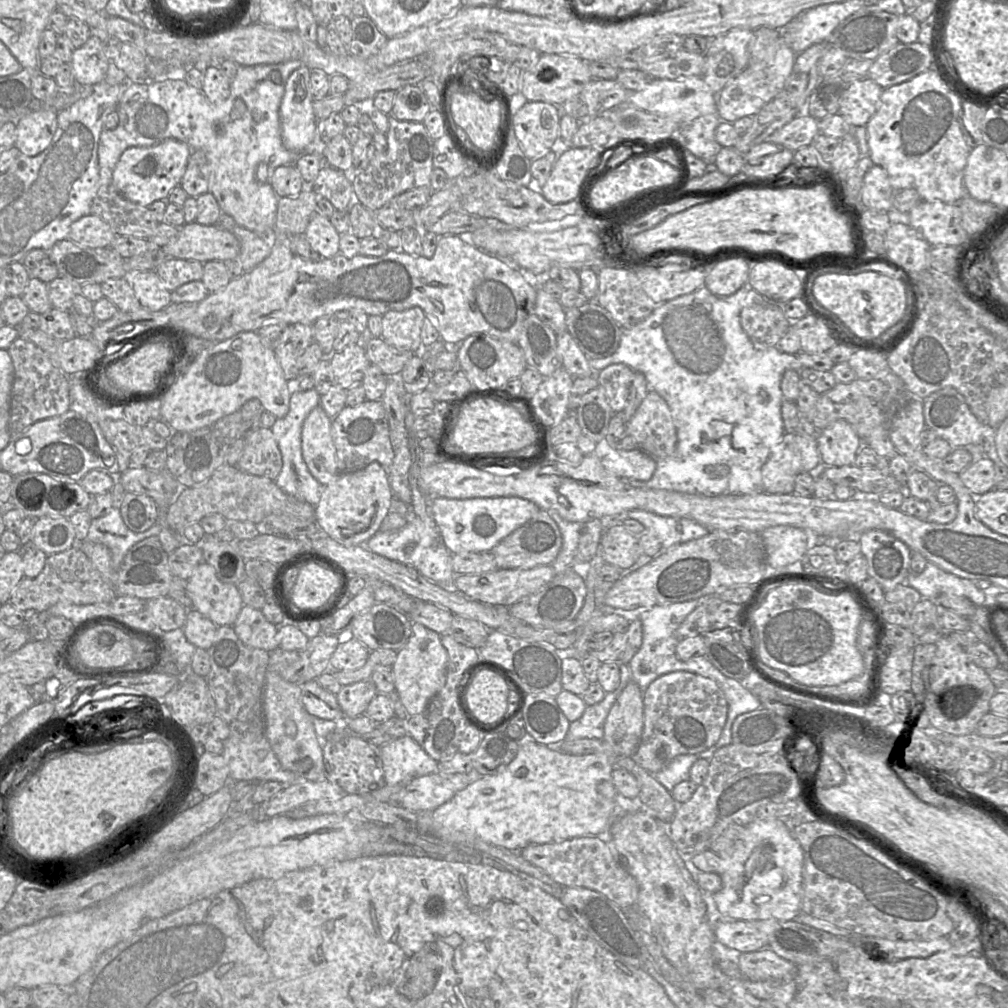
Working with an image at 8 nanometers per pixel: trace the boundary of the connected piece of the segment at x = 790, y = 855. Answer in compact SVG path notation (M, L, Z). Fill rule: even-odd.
M758 820L749 824L742 837L737 844L732 848L732 852L727 857L721 857L721 873L719 876L722 880L722 888L720 891L712 894L717 910L724 916L724 919L732 919L736 921L761 921L768 919L777 919L782 921L792 921L801 913L802 903L802 870L803 870L804 854L798 841L792 836L785 823L780 820Z

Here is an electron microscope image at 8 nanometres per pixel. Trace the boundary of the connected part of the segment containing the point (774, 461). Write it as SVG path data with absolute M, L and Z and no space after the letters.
M786 432L761 469L762 491L792 494L797 475L815 472L821 466L816 437Z

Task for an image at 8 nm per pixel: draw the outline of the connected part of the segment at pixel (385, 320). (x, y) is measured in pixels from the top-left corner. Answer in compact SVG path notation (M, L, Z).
M421 309L391 311L382 316L381 322L380 337L388 344L413 354L423 347L421 333L427 318Z

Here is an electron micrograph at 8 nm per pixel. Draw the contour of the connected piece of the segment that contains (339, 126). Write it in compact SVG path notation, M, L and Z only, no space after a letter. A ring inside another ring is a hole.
M333 114L317 121L315 138L306 148L306 153L322 155L328 166L343 171L353 187L355 200L371 211L406 191L429 187L435 169L434 139L422 122L390 116L389 124L386 132L371 135L357 126L347 126L340 114Z

